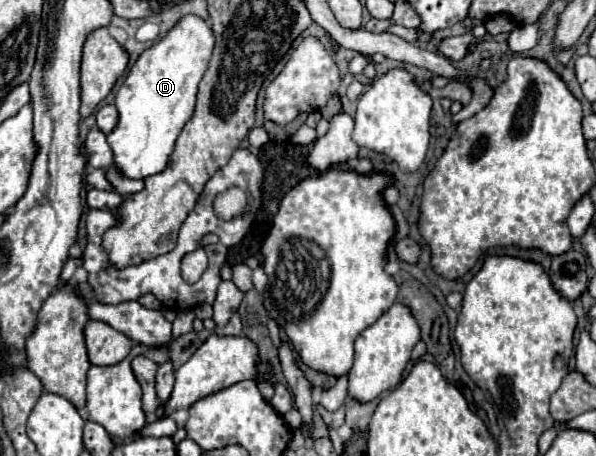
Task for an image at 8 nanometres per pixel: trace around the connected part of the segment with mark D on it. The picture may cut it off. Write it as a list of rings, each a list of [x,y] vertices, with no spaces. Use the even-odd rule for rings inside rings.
[[[184,16],[160,42],[140,54],[116,92],[118,124],[108,134],[114,166],[124,178],[148,178],[160,174],[174,152],[184,124],[194,114],[198,84],[214,50],[214,34],[198,16]]]

